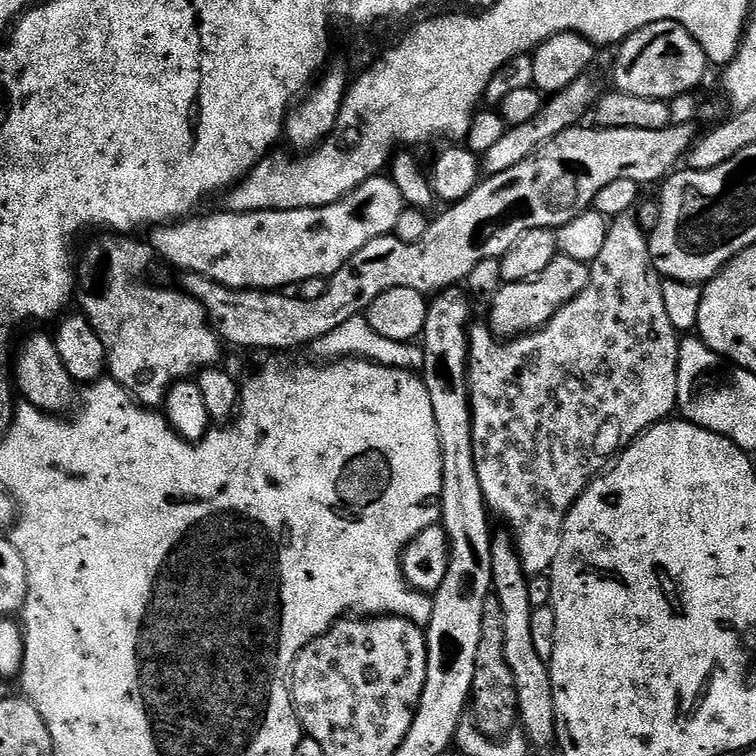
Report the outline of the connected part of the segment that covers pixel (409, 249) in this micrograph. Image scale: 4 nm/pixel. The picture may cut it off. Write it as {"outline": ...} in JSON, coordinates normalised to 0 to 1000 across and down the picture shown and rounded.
{"outline":[[[888,163],[876,172],[817,172],[816,169],[790,169],[787,167],[763,167],[751,169],[738,177],[728,188],[717,192],[705,206],[697,206],[685,220],[675,220],[675,225],[660,228],[657,233],[636,237],[630,250],[615,265],[589,274],[587,282],[566,298],[563,310],[553,315],[553,320],[532,320],[521,310],[501,312],[479,331],[474,331],[434,370],[431,389],[422,394],[402,397],[396,389],[376,392],[370,384],[340,384],[337,381],[300,381],[272,368],[271,365],[242,366],[242,385],[257,393],[275,411],[275,422],[286,443],[298,456],[317,459],[324,463],[333,460],[397,460],[410,458],[421,447],[431,447],[437,437],[447,437],[463,421],[485,414],[487,406],[500,394],[500,389],[511,389],[511,384],[553,384],[562,389],[586,386],[589,381],[602,381],[612,377],[619,369],[622,357],[639,344],[660,344],[677,329],[680,320],[696,310],[696,304],[731,304],[749,299],[765,283],[779,279],[791,262],[791,251],[807,246],[807,241],[832,238],[848,246],[856,246],[869,238],[877,239],[896,221],[894,217],[909,208],[918,187],[922,184],[922,165]]]}

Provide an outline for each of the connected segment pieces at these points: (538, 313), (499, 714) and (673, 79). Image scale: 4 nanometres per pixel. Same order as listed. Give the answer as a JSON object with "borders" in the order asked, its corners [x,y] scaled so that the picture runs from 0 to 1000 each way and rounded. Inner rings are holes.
{"borders":[[[[738,336],[728,347],[728,352],[717,357],[717,362],[706,362],[706,368],[696,368],[690,373],[667,374],[648,399],[651,414],[647,415],[644,427],[652,442],[659,447],[681,447],[710,439],[728,426],[728,421],[733,421],[733,415],[738,415],[738,410],[743,410],[743,405],[749,405],[766,386],[775,384],[782,361],[779,351]]],[[[653,786],[647,788],[638,812],[638,849],[632,849],[632,870],[627,870],[622,942],[623,946],[630,946],[627,948],[630,962],[647,976],[671,975],[685,958],[685,921],[680,894],[675,892],[675,881],[669,881],[664,804]]],[[[865,29],[825,52],[819,60],[815,86],[810,90],[813,120],[839,124],[844,130],[865,130],[885,135],[896,127],[919,123],[921,115],[939,94],[926,57],[897,29]]]]}

